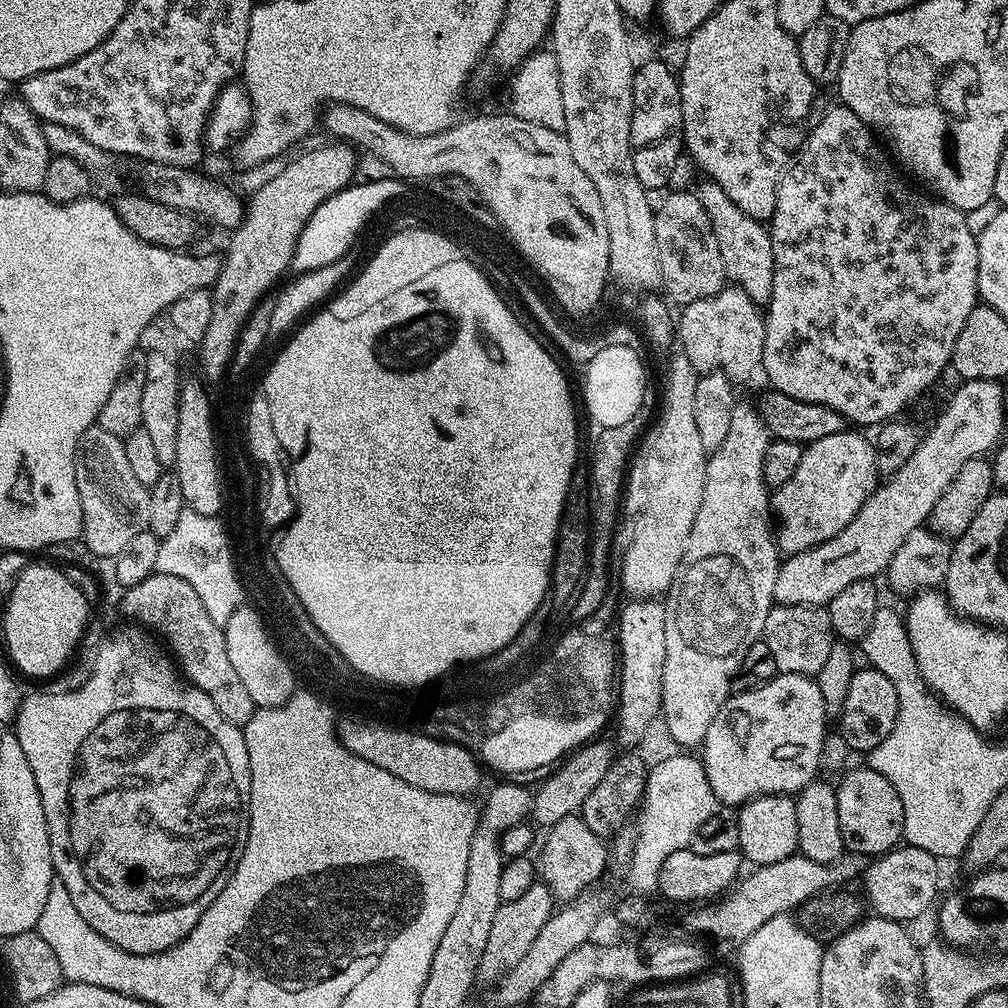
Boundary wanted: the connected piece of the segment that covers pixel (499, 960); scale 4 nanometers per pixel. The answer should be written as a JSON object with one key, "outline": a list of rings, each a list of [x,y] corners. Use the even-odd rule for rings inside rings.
{"outline":[[[543,882],[530,886],[530,890],[526,890],[526,894],[521,894],[519,898],[514,898],[514,902],[501,903],[498,914],[494,914],[490,938],[486,942],[482,962],[476,971],[477,981],[481,985],[495,985],[504,979],[507,972],[514,970],[514,966],[518,966],[518,961],[526,955],[526,950],[530,950],[534,938],[538,938],[538,930],[542,930],[542,926],[546,926],[546,922],[552,917],[553,911],[554,897]]]}

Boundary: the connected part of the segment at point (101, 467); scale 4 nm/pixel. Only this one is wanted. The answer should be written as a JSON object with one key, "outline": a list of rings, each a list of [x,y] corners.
{"outline":[[[98,426],[87,428],[76,447],[74,478],[84,519],[82,541],[87,551],[92,556],[120,556],[136,535],[146,531],[150,522],[148,489],[134,475],[126,459],[124,442]]]}

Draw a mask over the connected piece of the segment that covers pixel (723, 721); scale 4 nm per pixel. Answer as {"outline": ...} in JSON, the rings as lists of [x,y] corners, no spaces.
{"outline":[[[781,672],[773,680],[766,681],[765,684],[758,684],[754,688],[747,688],[744,692],[729,695],[728,701],[718,710],[714,722],[710,722],[710,730],[706,730],[706,738],[702,745],[702,759],[706,770],[706,778],[710,782],[710,790],[714,790],[717,801],[721,805],[736,804],[735,806],[749,804],[751,800],[756,800],[760,796],[792,796],[793,794],[799,794],[807,784],[817,779],[819,772],[816,771],[819,770],[820,759],[824,756],[824,731],[827,730],[828,723],[830,723],[830,717],[826,706],[822,702],[822,690],[818,690],[816,681],[811,676]]]}

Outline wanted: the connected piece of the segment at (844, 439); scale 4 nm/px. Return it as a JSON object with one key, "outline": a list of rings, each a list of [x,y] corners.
{"outline":[[[845,430],[838,434],[830,434],[826,438],[818,438],[818,442],[807,445],[802,454],[802,462],[798,462],[798,470],[794,470],[794,474],[790,474],[790,479],[787,480],[781,488],[775,489],[774,492],[774,520],[775,528],[774,535],[776,537],[776,547],[780,549],[785,557],[798,554],[802,550],[810,550],[814,546],[818,546],[822,542],[826,542],[830,538],[834,538],[834,534],[838,534],[842,530],[846,530],[846,526],[850,526],[850,522],[854,518],[854,514],[858,514],[858,510],[862,510],[862,506],[872,497],[873,492],[878,487],[878,477],[876,474],[876,450],[871,439],[868,440],[864,436],[859,436],[856,432]]]}

